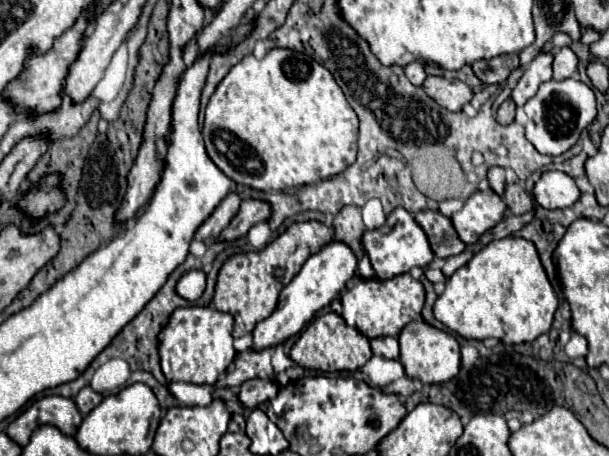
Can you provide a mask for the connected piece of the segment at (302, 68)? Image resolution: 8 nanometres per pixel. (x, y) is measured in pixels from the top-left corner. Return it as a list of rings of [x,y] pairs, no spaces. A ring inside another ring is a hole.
[[[274,48],[270,50],[262,60],[254,58],[252,54],[244,56],[230,72],[228,76],[218,84],[216,92],[212,94],[212,100],[206,106],[206,118],[204,118],[204,126],[202,126],[202,136],[206,142],[206,152],[212,158],[212,162],[236,184],[254,188],[254,190],[282,190],[282,188],[290,188],[290,186],[300,186],[300,184],[316,184],[320,180],[328,180],[340,172],[344,172],[354,160],[356,160],[356,140],[358,140],[358,120],[356,120],[356,112],[352,112],[352,106],[348,104],[348,100],[344,98],[344,92],[340,90],[340,86],[336,84],[336,80],[332,78],[332,74],[320,66],[318,62],[308,58],[296,58],[296,54],[292,50],[284,50],[284,48]]]

